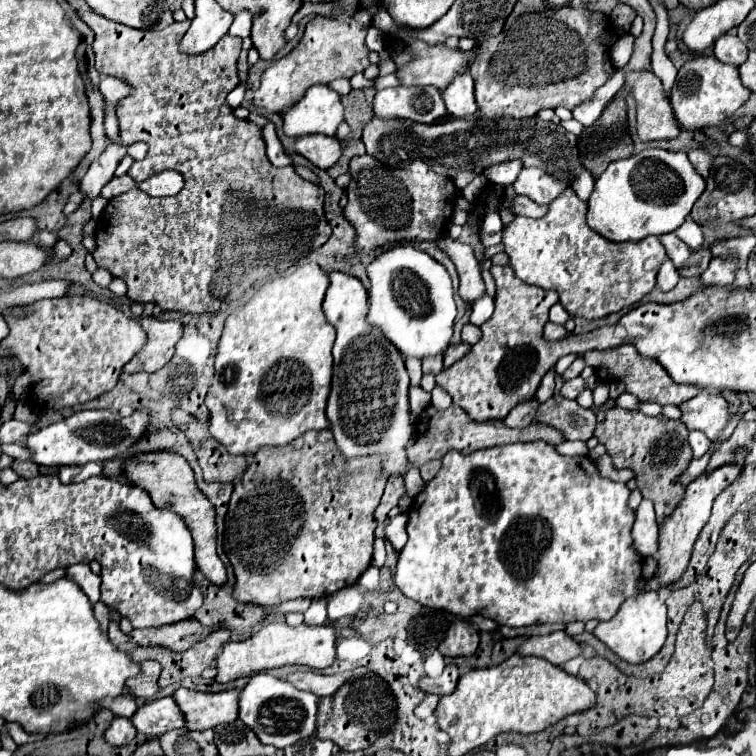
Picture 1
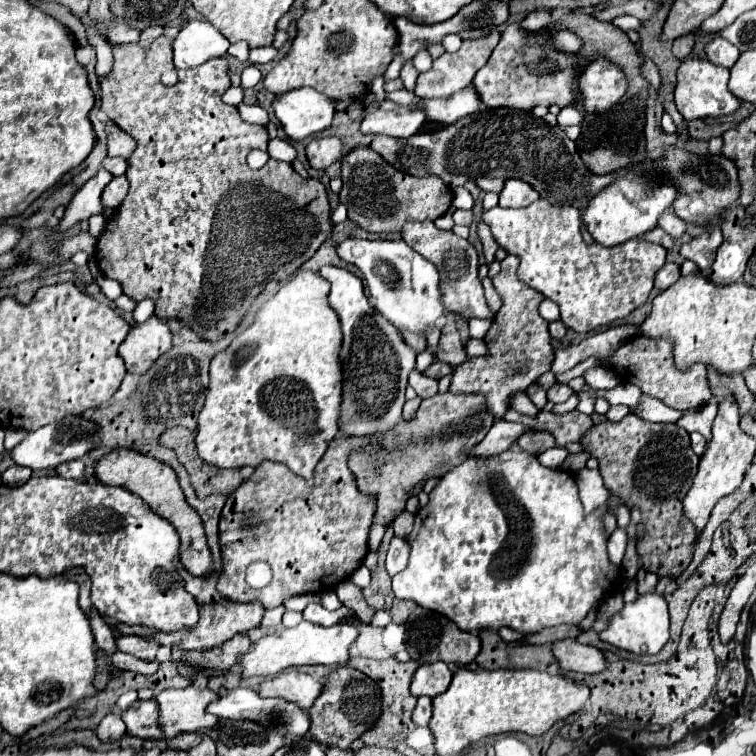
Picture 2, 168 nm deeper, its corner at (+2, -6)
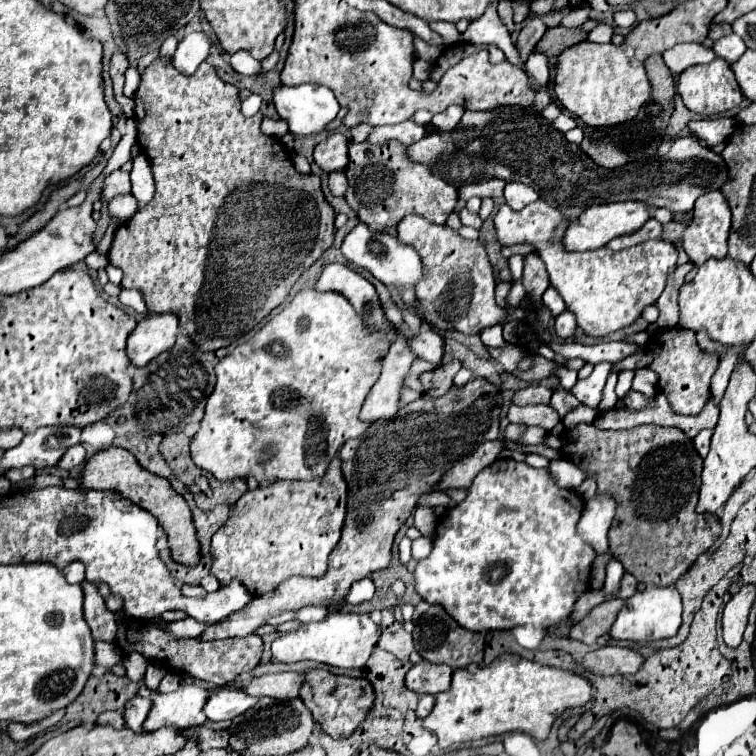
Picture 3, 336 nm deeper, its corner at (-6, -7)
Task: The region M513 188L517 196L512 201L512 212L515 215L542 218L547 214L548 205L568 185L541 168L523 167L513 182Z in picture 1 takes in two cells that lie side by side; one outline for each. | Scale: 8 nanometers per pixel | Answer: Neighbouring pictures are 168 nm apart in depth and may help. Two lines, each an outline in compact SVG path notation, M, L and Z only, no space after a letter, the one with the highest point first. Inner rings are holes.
M523 167L513 182L513 188L517 195L526 196L540 205L549 205L568 185L541 168Z
M517 195L512 201L512 212L515 215L542 218L548 211L548 205L540 205L530 198Z

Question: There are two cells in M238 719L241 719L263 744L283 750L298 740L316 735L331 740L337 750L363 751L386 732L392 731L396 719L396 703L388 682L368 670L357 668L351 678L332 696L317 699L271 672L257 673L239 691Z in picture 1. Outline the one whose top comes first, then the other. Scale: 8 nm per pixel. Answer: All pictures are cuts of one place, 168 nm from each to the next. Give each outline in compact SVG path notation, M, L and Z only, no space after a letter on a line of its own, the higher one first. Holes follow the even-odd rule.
M359 667L335 694L318 699L316 736L333 741L337 750L363 751L386 732L392 731L395 719L396 703L389 683L372 670Z
M271 672L257 673L239 691L238 719L241 719L263 744L283 750L298 740L316 735L318 699L286 682L285 677L274 677Z

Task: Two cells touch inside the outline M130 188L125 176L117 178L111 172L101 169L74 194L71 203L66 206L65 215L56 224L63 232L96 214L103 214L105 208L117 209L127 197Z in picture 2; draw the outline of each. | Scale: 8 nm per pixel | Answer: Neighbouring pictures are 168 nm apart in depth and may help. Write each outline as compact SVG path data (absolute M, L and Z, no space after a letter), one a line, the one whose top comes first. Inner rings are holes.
M104 169L97 171L93 178L87 180L74 194L71 203L66 206L65 215L56 222L59 230L63 232L96 214L104 215L105 205L101 203L101 193L111 180L113 175Z
M125 176L113 177L113 180L105 186L101 193L101 203L105 205L105 208L117 209L123 202L123 199L127 197L129 188L130 185Z

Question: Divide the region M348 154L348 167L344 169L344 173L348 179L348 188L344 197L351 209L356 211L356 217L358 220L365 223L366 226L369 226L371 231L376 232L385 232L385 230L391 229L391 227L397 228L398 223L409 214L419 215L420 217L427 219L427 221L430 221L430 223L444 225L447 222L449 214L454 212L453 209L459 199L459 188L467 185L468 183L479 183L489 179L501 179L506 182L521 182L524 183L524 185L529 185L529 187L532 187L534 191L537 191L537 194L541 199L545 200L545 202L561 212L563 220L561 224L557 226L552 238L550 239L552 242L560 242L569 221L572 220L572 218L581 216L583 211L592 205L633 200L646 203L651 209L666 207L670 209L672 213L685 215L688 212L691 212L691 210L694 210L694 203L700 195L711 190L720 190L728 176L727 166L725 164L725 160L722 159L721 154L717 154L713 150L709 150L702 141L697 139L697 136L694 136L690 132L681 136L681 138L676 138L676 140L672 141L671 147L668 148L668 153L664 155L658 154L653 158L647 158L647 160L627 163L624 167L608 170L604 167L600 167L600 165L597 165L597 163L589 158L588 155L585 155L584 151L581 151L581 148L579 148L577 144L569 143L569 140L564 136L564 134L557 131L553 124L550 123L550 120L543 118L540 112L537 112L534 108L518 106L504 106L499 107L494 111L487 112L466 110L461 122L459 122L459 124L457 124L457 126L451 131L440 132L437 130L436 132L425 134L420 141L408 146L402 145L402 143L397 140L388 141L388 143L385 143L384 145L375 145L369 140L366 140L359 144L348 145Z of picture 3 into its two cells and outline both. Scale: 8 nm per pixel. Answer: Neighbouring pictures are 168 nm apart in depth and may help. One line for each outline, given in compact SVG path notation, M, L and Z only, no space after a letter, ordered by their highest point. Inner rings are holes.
M504 106L499 107L494 111L487 112L466 110L461 119L461 122L459 122L459 124L457 124L457 126L454 127L454 129L451 131L440 132L437 130L436 132L425 134L424 137L420 139L420 141L406 146L406 149L408 157L410 157L412 161L424 163L426 166L429 166L432 171L435 172L435 175L441 177L443 180L445 180L446 183L450 183L451 185L455 186L455 188L458 190L468 183L479 183L489 179L501 179L506 182L521 182L524 183L524 185L529 185L529 187L532 187L534 191L537 191L537 194L541 199L545 200L545 202L561 212L563 220L553 233L552 238L550 239L552 242L560 242L562 240L564 230L569 224L569 221L572 220L572 218L581 216L583 211L592 205L602 205L613 202L633 200L646 203L651 209L666 207L670 209L672 213L685 215L688 212L691 212L691 210L694 210L694 203L696 202L696 199L700 197L700 195L711 190L720 190L728 176L727 166L725 164L725 160L722 159L721 154L717 154L713 150L709 150L702 141L697 139L697 136L694 136L690 132L684 136L681 136L681 138L676 138L676 140L672 141L671 147L668 148L668 153L664 155L658 154L653 158L647 158L647 160L627 163L627 165L624 167L608 170L604 167L600 167L600 165L597 165L597 163L589 158L588 155L585 155L584 151L581 151L581 148L579 148L577 144L569 143L569 140L564 136L564 134L557 131L553 124L550 123L550 120L543 118L540 112L537 112L537 110L534 110L534 108L518 106Z
M369 140L359 144L348 145L349 163L344 169L348 179L348 188L344 197L351 209L356 211L356 217L369 226L371 231L385 232L396 227L400 221L409 214L419 215L430 223L444 225L459 199L458 189L446 183L429 166L418 163L408 157L406 145L397 140L388 141L384 145L375 145Z

